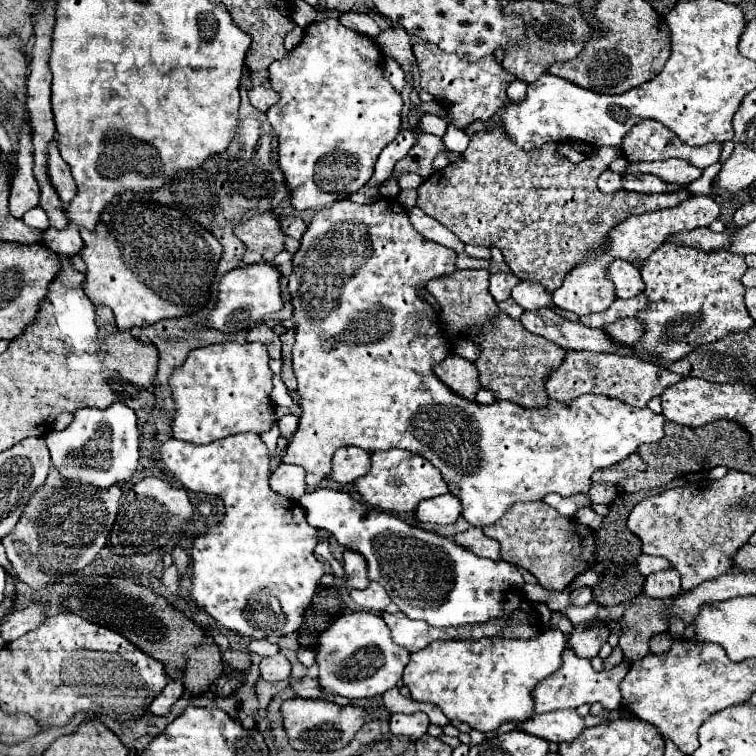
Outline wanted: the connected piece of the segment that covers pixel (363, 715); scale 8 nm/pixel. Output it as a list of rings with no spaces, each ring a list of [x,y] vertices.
[[[291,698],[281,706],[285,730],[291,738],[295,750],[339,750],[345,748],[363,728],[365,720],[369,718],[367,708],[361,706],[337,706],[335,702],[327,700],[305,700],[305,698]]]

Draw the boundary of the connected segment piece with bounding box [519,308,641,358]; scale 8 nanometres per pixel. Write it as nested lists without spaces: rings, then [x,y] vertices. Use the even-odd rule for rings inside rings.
[[[549,308],[523,312],[519,322],[529,332],[543,336],[549,342],[555,342],[563,350],[591,350],[591,352],[609,352],[619,356],[641,358],[641,354],[635,348],[627,344],[619,344],[603,328],[589,328],[579,322],[571,322],[567,318],[561,318]]]

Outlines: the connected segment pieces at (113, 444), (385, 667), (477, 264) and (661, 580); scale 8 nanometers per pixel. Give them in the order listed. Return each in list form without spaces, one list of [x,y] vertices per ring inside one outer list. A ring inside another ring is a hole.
[[[115,402],[105,410],[83,408],[75,412],[75,420],[63,432],[53,430],[45,434],[45,444],[51,462],[61,472],[65,484],[93,484],[101,490],[123,484],[135,474],[139,460],[139,428],[135,410],[123,402]]]
[[[359,610],[343,614],[323,634],[319,634],[319,682],[327,692],[345,698],[371,698],[385,694],[389,688],[397,686],[407,662],[409,652],[391,640],[389,626],[373,612]]]
[[[463,252],[459,254],[459,270],[463,270],[463,268],[487,268],[487,266],[489,266],[487,260],[473,260]]]
[[[675,568],[669,570],[659,570],[655,574],[649,574],[643,586],[643,592],[651,598],[667,598],[679,594],[681,588],[681,578]]]

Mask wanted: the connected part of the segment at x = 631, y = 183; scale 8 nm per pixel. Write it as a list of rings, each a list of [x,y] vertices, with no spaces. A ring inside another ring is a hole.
[[[625,174],[623,176],[623,188],[633,192],[677,192],[679,188],[663,188],[663,180],[653,174]]]

